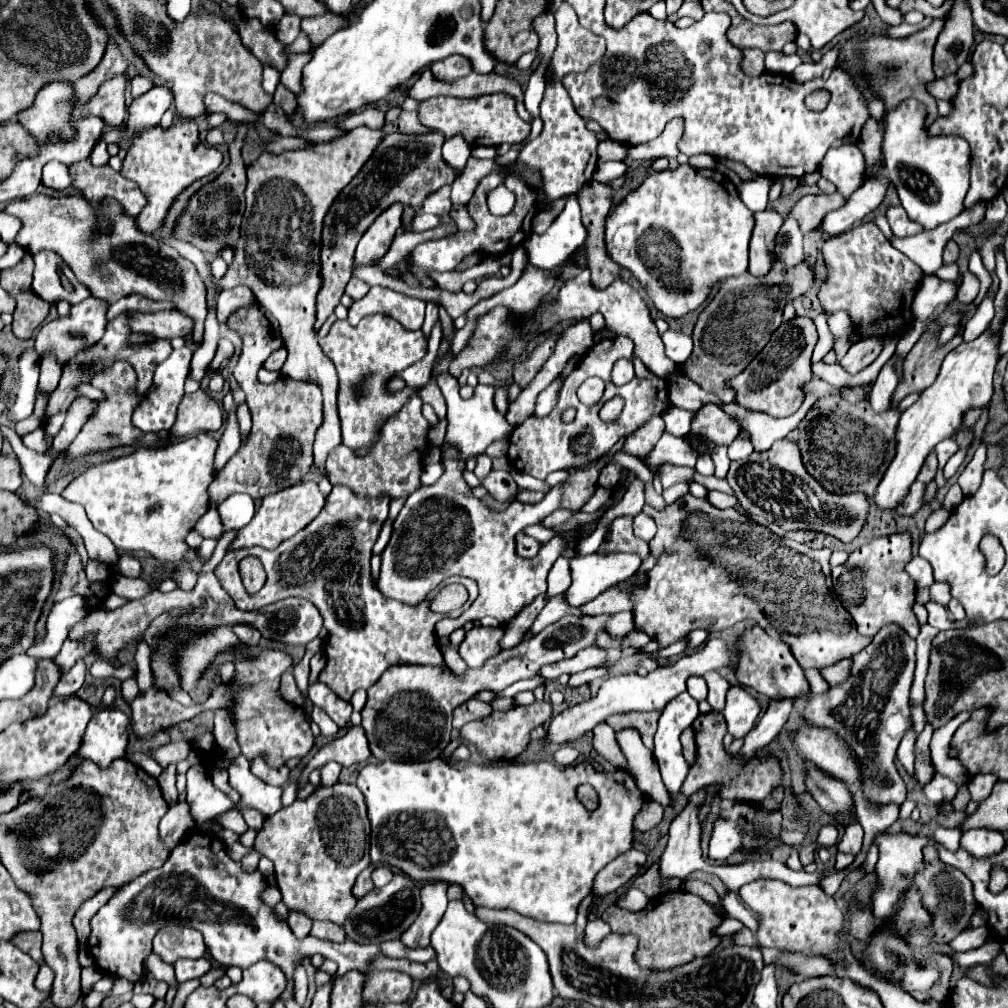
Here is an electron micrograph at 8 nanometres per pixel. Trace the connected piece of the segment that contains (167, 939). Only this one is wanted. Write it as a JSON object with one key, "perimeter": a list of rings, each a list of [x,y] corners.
{"perimeter":[[[166,926],[154,938],[154,952],[168,964],[180,958],[200,958],[206,954],[204,938],[190,926]]]}

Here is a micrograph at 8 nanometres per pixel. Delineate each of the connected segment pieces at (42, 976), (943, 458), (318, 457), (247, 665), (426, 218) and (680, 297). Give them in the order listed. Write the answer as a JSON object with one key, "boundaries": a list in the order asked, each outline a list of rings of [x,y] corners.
{"boundaries":[[[[42,966],[42,970],[38,972],[38,976],[36,976],[36,988],[40,990],[40,992],[50,992],[52,990],[52,980],[54,980],[54,972],[52,972],[52,968],[50,966]]],[[[948,438],[948,440],[942,440],[938,446],[936,446],[936,454],[938,454],[938,462],[940,462],[940,468],[944,468],[944,464],[948,462],[948,458],[952,454],[958,452],[958,444],[956,444],[956,438]]],[[[360,126],[338,140],[310,144],[308,148],[288,150],[282,154],[264,152],[256,162],[252,162],[248,166],[246,214],[240,242],[234,250],[234,264],[228,266],[226,276],[218,282],[220,288],[246,284],[256,294],[260,306],[270,310],[280,324],[282,340],[288,348],[288,358],[282,372],[294,380],[314,382],[320,386],[324,398],[324,420],[314,442],[316,466],[324,466],[328,454],[342,444],[342,432],[336,408],[336,368],[324,356],[314,332],[316,296],[322,288],[322,264],[312,260],[320,260],[322,220],[328,208],[340,190],[358,174],[360,166],[364,166],[364,162],[372,156],[372,150],[380,138],[382,130]]],[[[266,650],[260,652],[258,658],[236,662],[236,676],[234,684],[240,684],[242,688],[234,694],[234,720],[236,720],[236,732],[238,732],[238,744],[242,748],[242,754],[250,760],[264,754],[272,766],[286,764],[288,758],[302,758],[312,748],[312,730],[306,719],[306,712],[302,706],[288,704],[278,694],[280,676],[284,670],[292,666],[292,658],[278,650]]],[[[419,211],[413,215],[409,226],[404,227],[404,231],[421,233],[440,226],[440,224],[442,224],[442,218],[440,216],[432,216],[432,214]]],[[[682,164],[676,170],[650,174],[606,216],[608,256],[648,286],[646,298],[654,302],[662,314],[672,318],[680,318],[702,306],[716,282],[730,276],[742,276],[748,270],[746,260],[750,234],[752,212],[740,200],[734,182],[720,170],[698,170],[688,164]]]]}

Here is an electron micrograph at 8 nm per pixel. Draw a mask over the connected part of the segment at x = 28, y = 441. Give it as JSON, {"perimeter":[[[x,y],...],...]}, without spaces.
{"perimeter":[[[34,430],[34,432],[30,432],[30,434],[24,434],[22,436],[22,442],[28,446],[28,448],[32,448],[32,450],[36,450],[36,452],[44,452],[44,448],[46,448],[46,442],[44,442],[44,430]]]}

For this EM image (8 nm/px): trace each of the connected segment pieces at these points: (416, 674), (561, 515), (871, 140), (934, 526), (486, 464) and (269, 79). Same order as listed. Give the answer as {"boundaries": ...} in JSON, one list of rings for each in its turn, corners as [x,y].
{"boundaries":[[[[608,614],[564,616],[554,624],[548,624],[530,642],[518,644],[510,650],[502,650],[496,658],[490,658],[484,668],[468,668],[468,672],[462,675],[454,674],[446,666],[390,666],[386,674],[382,674],[380,682],[376,682],[376,686],[368,690],[368,702],[362,710],[362,728],[366,730],[374,758],[382,762],[434,760],[440,750],[450,742],[452,712],[457,706],[464,704],[480,691],[501,692],[506,686],[522,678],[534,678],[542,670],[542,666],[572,658],[578,650],[586,646],[596,646],[596,638],[600,632],[606,632],[608,620]]],[[[560,508],[560,510],[552,512],[550,516],[546,516],[546,518],[542,520],[542,524],[540,524],[540,526],[544,526],[544,528],[550,528],[551,526],[564,524],[564,522],[568,522],[568,520],[570,520],[574,514],[578,514],[578,512],[574,512],[574,510],[568,510],[568,508]]],[[[870,119],[864,125],[857,146],[862,150],[866,163],[874,167],[881,156],[881,144],[883,136],[879,130],[878,122]]],[[[944,508],[934,510],[934,512],[928,516],[928,520],[926,520],[926,532],[938,530],[938,528],[948,520],[948,516],[950,516],[950,512],[948,512],[948,510],[944,510]]],[[[480,454],[480,456],[478,456],[478,464],[476,464],[476,468],[474,468],[476,478],[478,478],[480,482],[484,482],[484,478],[486,478],[490,472],[492,472],[492,460],[490,460],[486,454]]],[[[271,66],[263,67],[262,87],[271,95],[274,95],[278,82],[280,81],[280,73]]]]}

